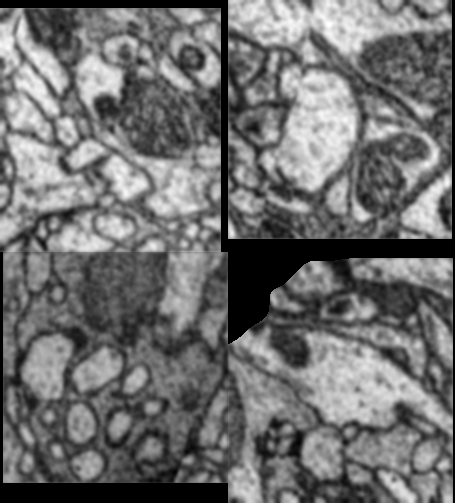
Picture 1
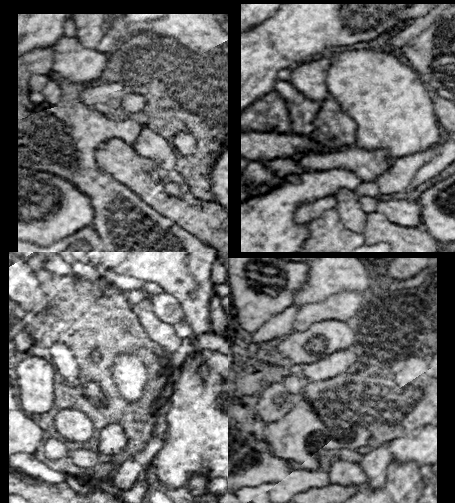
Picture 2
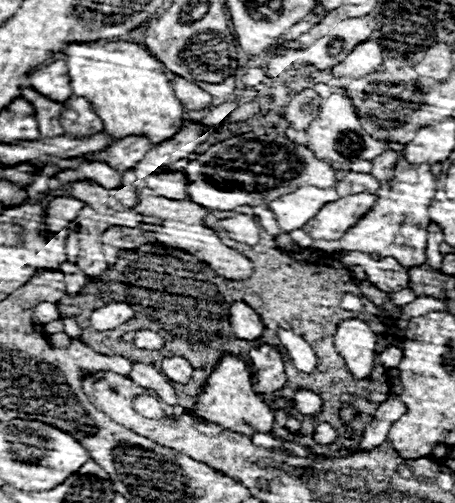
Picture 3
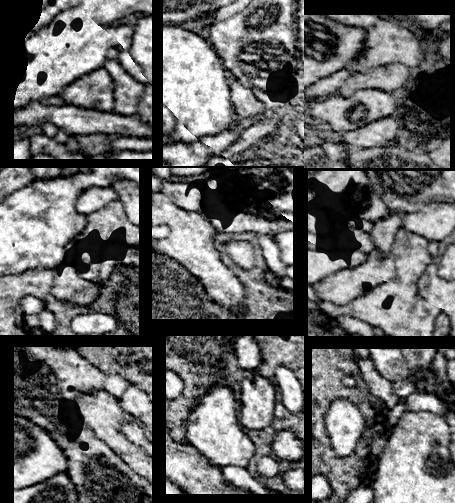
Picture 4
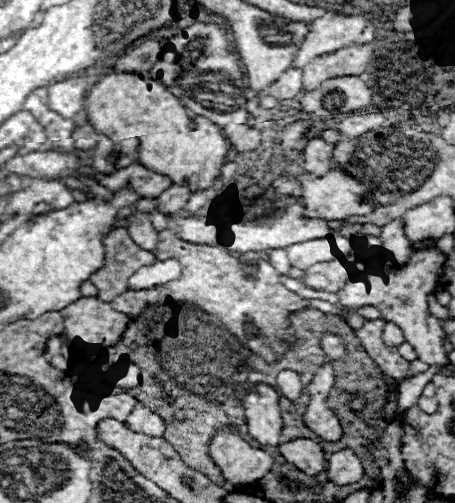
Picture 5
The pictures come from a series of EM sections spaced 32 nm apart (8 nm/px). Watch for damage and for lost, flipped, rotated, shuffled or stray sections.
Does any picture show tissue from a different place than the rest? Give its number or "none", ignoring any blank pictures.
none

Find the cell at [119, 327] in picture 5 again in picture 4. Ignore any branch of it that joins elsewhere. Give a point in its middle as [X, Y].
[69, 286]

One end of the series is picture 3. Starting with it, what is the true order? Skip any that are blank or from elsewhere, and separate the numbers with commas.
3, 4, 2, 1, 5

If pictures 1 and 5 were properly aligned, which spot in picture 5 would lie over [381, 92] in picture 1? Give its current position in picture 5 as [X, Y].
[137, 45]

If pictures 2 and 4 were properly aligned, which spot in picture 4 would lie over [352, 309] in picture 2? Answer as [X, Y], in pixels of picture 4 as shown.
[397, 82]

